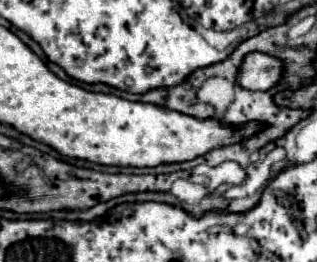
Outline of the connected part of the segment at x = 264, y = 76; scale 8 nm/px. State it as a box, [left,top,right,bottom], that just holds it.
[238,53,282,91]

